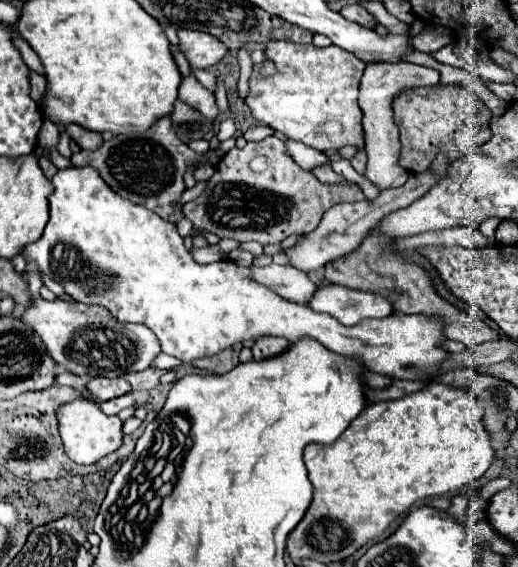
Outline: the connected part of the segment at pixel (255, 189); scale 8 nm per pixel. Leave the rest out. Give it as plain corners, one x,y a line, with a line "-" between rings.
266,137
258,143
246,143
244,149
228,151
218,167
216,173
208,179
206,189
182,207
184,217
188,217
196,229
206,233
216,233
220,239
232,237
236,241
258,241
262,245
282,243
288,235
306,235
314,231
320,223
320,217
326,209
336,203
352,203
362,201
364,195
356,183
338,183
338,185
324,185
312,173
300,169
294,159
288,155
286,145
278,137

